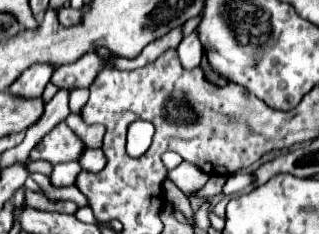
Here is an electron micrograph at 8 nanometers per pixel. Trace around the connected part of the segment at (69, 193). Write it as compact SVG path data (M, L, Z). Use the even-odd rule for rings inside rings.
M30 174L30 176L34 178L34 182L38 182L38 184L44 188L44 192L46 192L50 198L76 202L80 208L82 208L82 206L88 206L88 198L86 198L75 185L64 188L54 188L46 176L42 176L42 174Z

